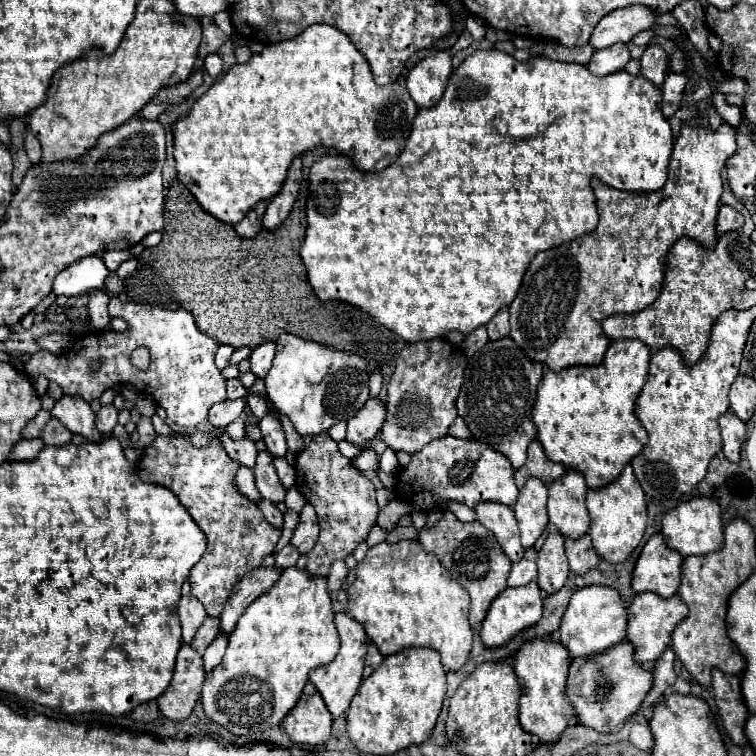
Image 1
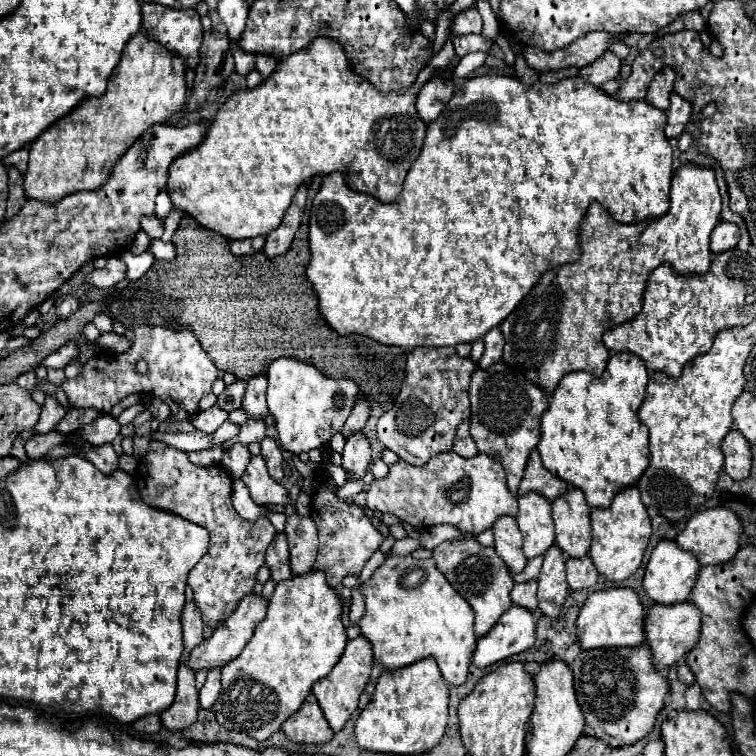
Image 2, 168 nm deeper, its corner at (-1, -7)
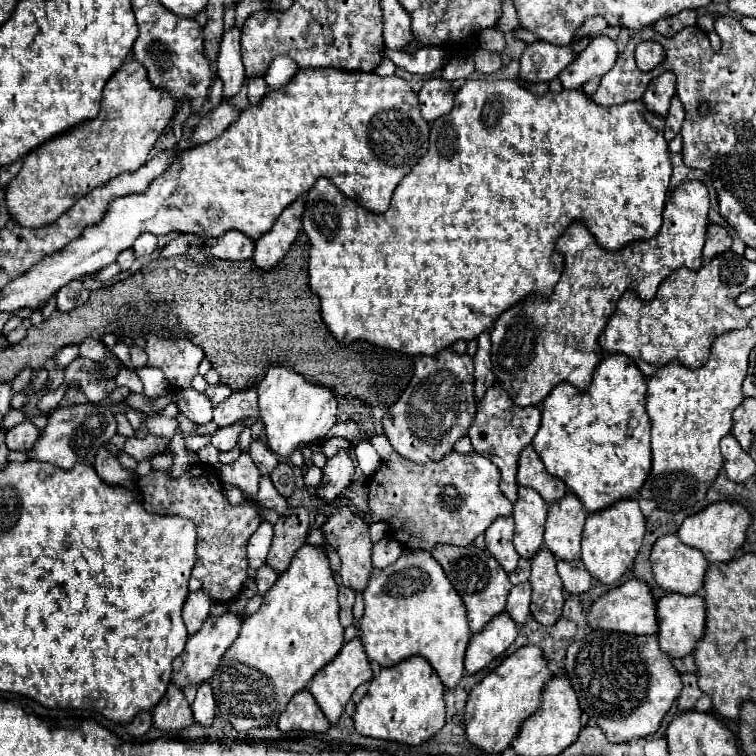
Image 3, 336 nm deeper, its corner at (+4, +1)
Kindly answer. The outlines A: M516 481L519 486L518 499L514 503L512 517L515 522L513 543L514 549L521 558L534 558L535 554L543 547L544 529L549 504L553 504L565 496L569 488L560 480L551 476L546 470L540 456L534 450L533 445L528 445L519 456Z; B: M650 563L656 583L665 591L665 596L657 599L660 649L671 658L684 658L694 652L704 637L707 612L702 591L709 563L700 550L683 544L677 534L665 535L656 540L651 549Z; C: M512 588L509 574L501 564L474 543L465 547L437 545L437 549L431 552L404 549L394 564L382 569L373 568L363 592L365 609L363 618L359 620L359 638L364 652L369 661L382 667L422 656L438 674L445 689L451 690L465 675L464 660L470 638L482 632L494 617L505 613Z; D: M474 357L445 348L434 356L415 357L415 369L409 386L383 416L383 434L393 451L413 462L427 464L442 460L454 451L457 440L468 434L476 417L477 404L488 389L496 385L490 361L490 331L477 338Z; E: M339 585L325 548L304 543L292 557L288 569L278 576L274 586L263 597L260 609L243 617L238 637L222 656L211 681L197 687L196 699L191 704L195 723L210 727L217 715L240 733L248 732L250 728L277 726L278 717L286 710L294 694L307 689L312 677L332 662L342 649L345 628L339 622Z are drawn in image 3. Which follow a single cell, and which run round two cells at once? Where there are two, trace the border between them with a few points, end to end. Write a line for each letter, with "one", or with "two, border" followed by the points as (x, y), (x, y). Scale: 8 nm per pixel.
A: two, border (519, 487), (523, 485), (532, 488), (548, 505)
B: two, border (701, 592), (691, 595), (683, 595), (677, 592), (665, 593)
C: two, border (431, 552), (461, 598), (468, 627), (473, 633)
D: two, border (473, 357), (473, 402), (476, 405)
E: two, border (209, 683), (214, 699), (217, 714)

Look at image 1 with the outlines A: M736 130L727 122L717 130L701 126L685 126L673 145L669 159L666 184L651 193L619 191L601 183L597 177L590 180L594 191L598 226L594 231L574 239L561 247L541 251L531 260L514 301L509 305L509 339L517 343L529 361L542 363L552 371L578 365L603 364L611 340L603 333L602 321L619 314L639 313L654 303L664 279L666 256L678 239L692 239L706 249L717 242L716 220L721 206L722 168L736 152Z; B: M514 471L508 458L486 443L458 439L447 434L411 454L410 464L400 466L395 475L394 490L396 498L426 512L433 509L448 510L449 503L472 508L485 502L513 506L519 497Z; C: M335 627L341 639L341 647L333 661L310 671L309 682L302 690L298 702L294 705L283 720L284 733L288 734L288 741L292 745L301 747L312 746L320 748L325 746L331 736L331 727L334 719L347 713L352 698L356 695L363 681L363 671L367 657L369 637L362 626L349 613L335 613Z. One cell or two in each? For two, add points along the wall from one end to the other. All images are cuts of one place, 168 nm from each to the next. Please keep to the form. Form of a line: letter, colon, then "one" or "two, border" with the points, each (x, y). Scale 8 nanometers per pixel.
A: one
B: one
C: two, border (309, 682), (313, 684), (321, 696), (325, 707), (334, 718)

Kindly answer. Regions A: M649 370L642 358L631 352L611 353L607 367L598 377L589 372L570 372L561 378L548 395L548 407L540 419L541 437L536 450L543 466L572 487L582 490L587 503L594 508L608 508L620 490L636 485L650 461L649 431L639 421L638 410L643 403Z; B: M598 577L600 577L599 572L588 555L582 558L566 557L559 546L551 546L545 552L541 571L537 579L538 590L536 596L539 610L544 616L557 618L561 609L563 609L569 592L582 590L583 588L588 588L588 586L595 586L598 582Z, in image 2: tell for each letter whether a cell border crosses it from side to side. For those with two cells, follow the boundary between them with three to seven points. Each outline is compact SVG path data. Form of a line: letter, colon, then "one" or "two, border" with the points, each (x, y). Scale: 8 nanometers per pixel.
A: one
B: two, border (566, 557), (565, 578), (570, 590)

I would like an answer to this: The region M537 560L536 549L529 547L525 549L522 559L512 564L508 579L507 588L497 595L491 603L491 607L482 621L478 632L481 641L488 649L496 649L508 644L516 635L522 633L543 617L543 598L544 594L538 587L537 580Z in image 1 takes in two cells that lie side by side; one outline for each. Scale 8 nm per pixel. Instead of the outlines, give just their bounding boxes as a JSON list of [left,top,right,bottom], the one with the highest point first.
[[507,546,538,587],[477,580,544,649]]

